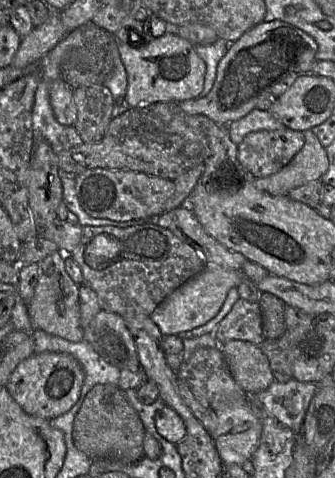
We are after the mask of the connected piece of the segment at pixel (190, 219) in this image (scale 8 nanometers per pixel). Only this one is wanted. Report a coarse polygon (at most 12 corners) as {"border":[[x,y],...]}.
{"border":[[187,206],[155,224],[192,246],[206,264],[241,271],[247,260],[210,236]]}

